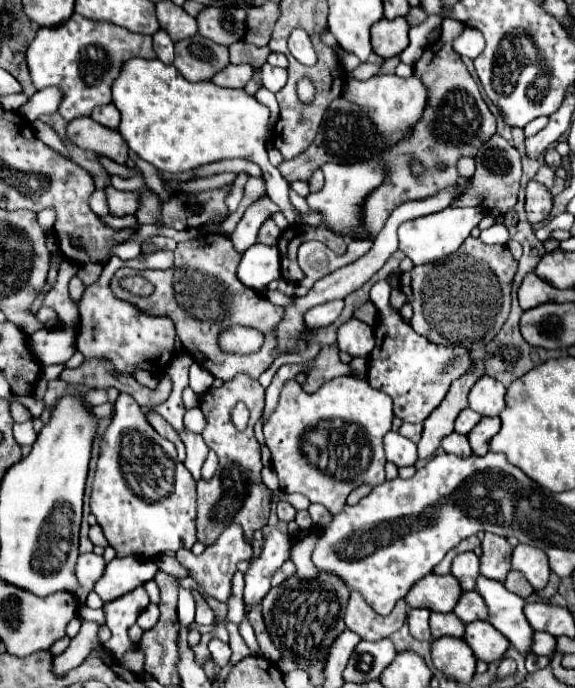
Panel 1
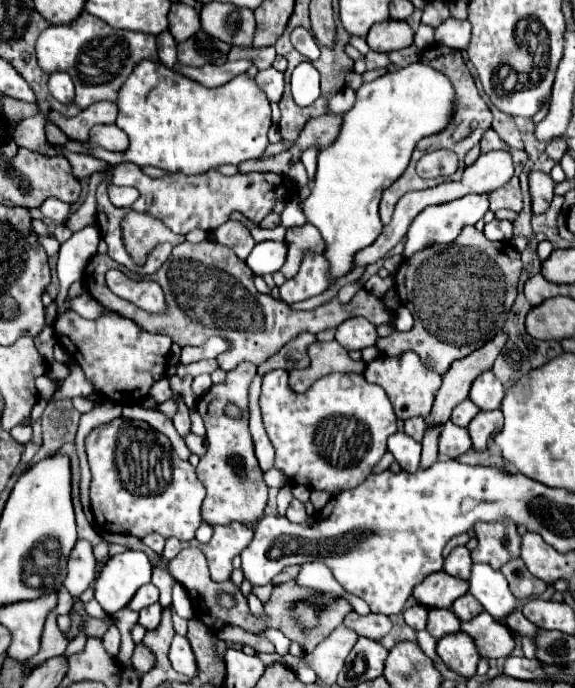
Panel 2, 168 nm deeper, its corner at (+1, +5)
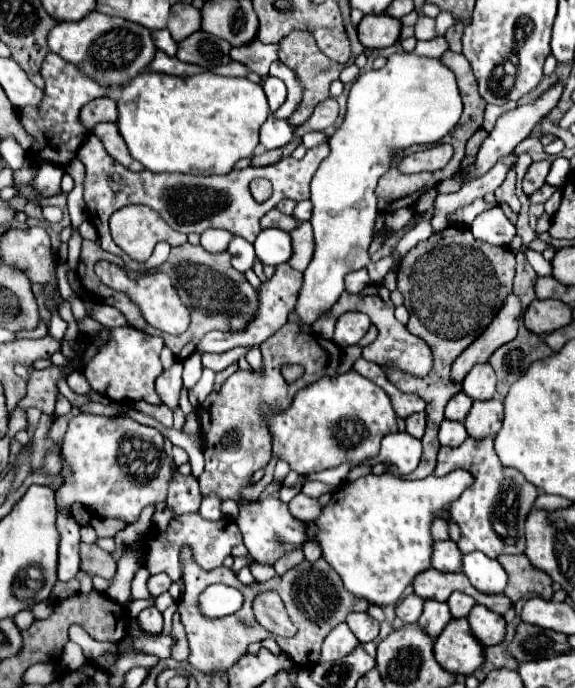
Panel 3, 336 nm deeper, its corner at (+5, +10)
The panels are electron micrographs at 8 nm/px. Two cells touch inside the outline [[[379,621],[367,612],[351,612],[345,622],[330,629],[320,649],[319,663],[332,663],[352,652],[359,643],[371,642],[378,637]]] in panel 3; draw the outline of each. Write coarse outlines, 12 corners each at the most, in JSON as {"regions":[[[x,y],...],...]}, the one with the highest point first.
{"regions":[[[367,612],[349,613],[348,624],[359,643],[371,642],[381,630]],[[348,624],[331,628],[319,663],[343,658],[358,644]]]}

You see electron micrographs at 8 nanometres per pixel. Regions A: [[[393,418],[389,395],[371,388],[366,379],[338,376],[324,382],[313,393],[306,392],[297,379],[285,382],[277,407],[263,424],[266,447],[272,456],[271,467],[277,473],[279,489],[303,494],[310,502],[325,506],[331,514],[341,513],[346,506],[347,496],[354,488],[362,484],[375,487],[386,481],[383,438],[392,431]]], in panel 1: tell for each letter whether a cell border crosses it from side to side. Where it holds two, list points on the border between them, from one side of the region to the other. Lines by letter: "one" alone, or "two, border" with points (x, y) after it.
A: one

